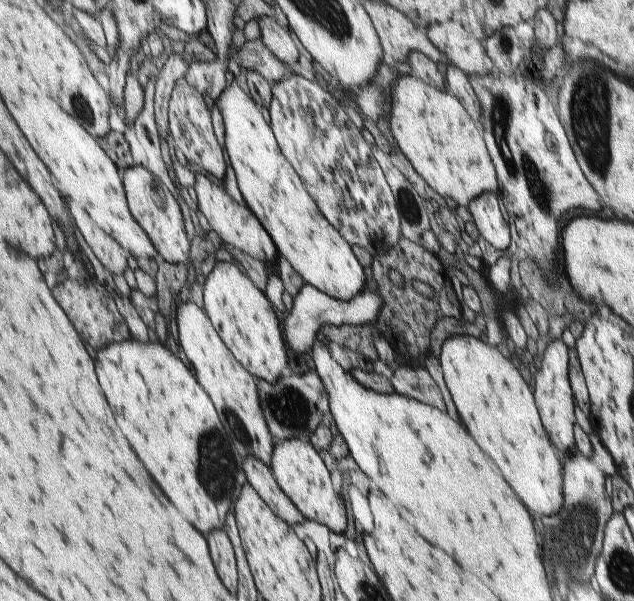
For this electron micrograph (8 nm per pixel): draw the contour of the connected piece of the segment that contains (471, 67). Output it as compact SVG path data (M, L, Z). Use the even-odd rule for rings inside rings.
M453 20L427 27L427 37L445 55L444 61L461 69L465 74L489 74L493 68L483 45Z

